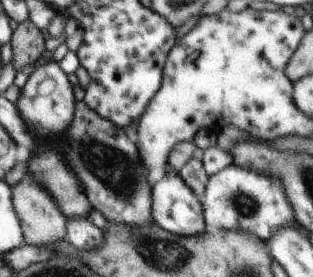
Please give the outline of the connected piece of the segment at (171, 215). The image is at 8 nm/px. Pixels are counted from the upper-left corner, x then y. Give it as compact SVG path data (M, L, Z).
M167 173L152 187L155 224L176 236L205 233L202 204L177 173Z

